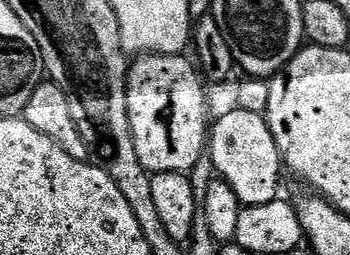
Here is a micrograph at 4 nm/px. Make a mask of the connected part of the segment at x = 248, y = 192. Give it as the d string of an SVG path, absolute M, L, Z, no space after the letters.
M230 108L218 122L216 119L212 123L207 158L213 161L216 173L232 188L242 207L278 201L277 189L281 186L283 163L275 136L271 136L271 128L265 123L264 114Z

